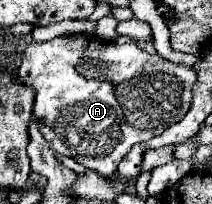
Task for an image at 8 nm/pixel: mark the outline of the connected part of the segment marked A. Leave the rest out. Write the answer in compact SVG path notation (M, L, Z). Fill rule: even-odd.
M88 34L58 36L42 44L32 42L26 48L18 74L26 86L34 88L34 116L46 122L42 134L52 142L52 148L58 154L74 158L78 164L98 172L104 178L116 172L116 166L134 144L154 138L164 128L180 122L180 118L188 114L192 90L196 84L196 70L188 66L168 62L158 54L152 56L140 50L136 44L120 46L116 42L100 40Z

